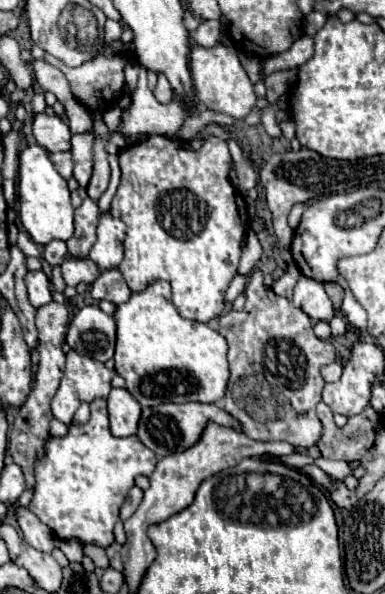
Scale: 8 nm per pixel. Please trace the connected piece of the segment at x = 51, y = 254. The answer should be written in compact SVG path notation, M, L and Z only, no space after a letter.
M52 241L44 247L44 259L50 263L50 267L56 267L64 261L66 253L66 243L64 241Z

